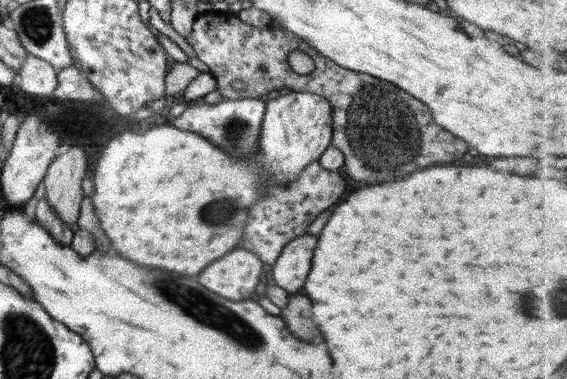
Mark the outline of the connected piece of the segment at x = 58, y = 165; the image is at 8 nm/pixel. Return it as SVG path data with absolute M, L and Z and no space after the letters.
M80 147L58 155L50 164L42 183L46 187L44 199L70 229L79 219L79 209L84 195L82 180L87 178L88 157Z

